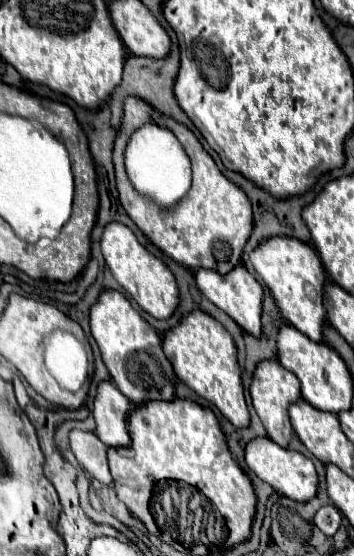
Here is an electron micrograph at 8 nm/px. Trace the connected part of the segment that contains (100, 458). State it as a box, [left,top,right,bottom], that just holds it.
[69,430,111,486]

